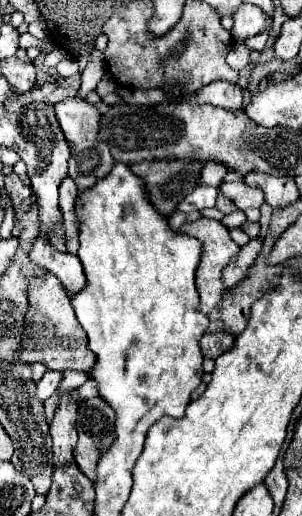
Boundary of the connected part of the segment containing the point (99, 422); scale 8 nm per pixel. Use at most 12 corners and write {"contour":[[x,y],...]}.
{"contour":[[102,397],[80,403],[74,461],[96,481],[114,441],[114,409]]}

